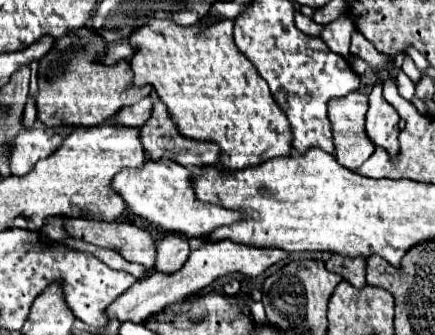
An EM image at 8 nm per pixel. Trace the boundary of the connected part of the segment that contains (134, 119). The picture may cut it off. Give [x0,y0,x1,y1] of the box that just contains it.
[113,99,151,127]

